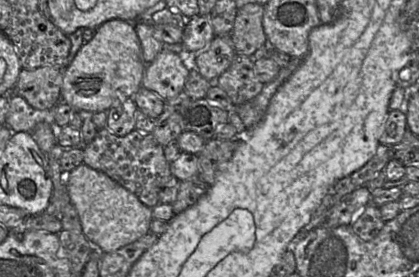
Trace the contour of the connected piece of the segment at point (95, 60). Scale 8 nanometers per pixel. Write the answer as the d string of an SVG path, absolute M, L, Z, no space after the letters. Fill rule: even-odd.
M120 19L108 20L96 29L88 43L81 46L65 69L60 99L76 111L107 111L133 98L142 85L146 66L134 24Z

